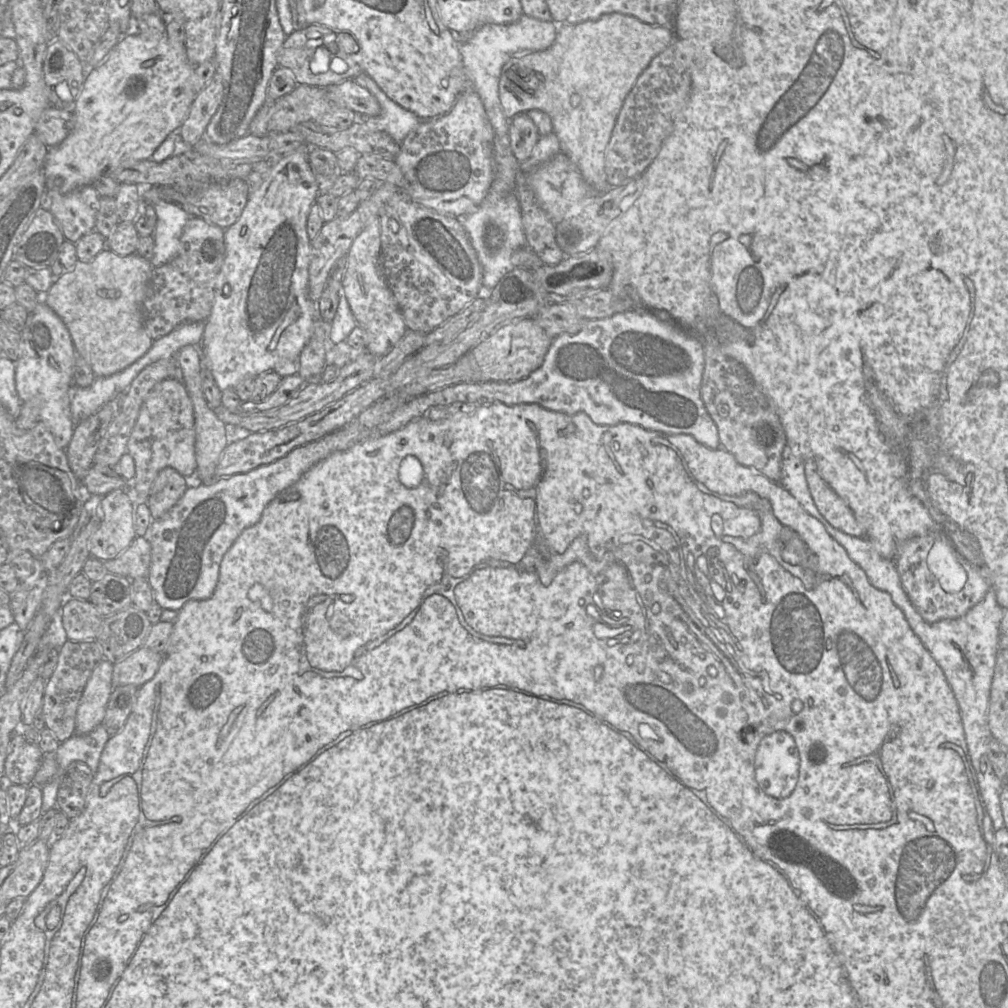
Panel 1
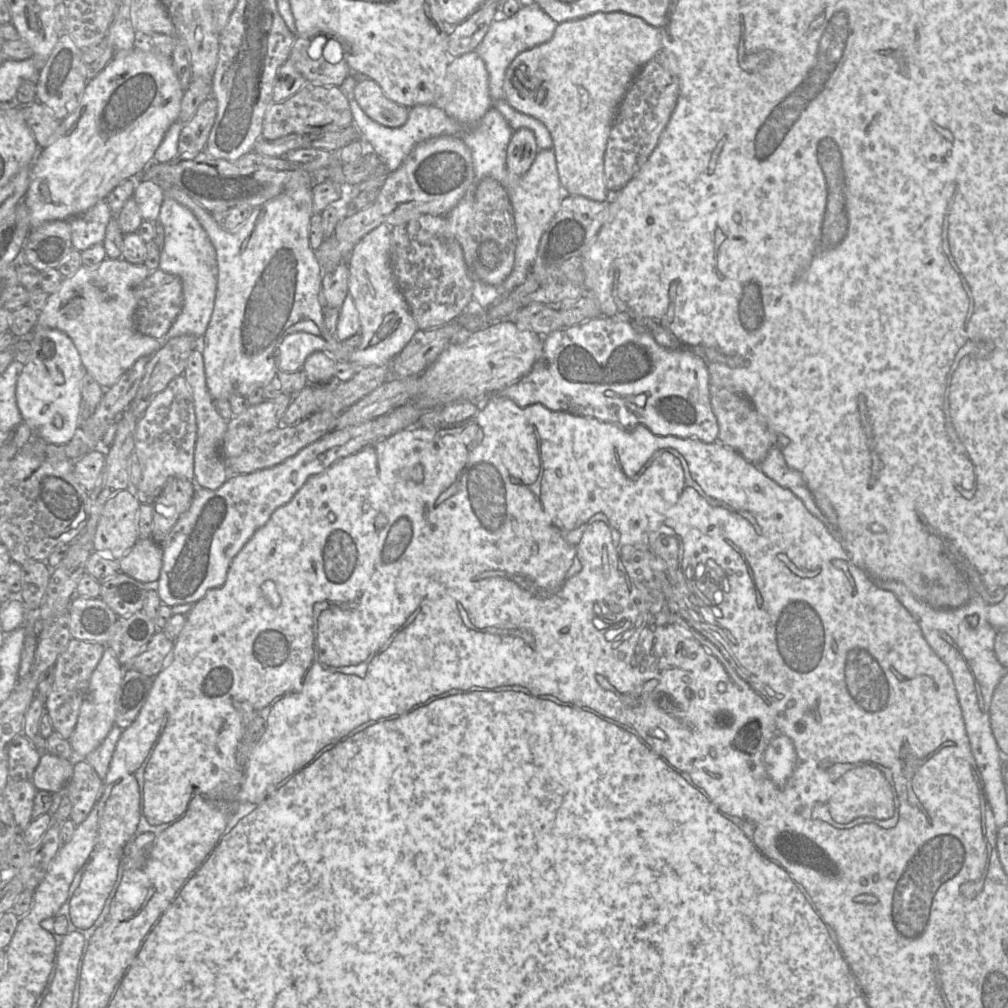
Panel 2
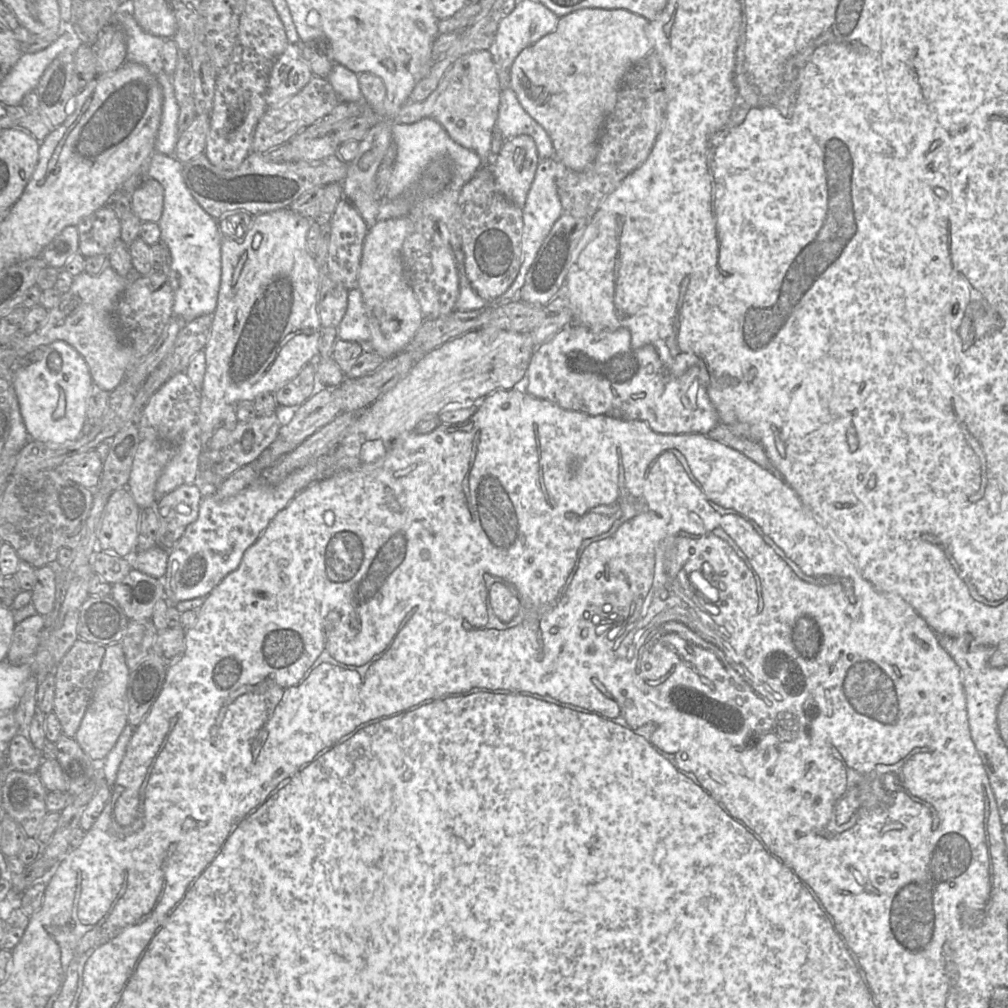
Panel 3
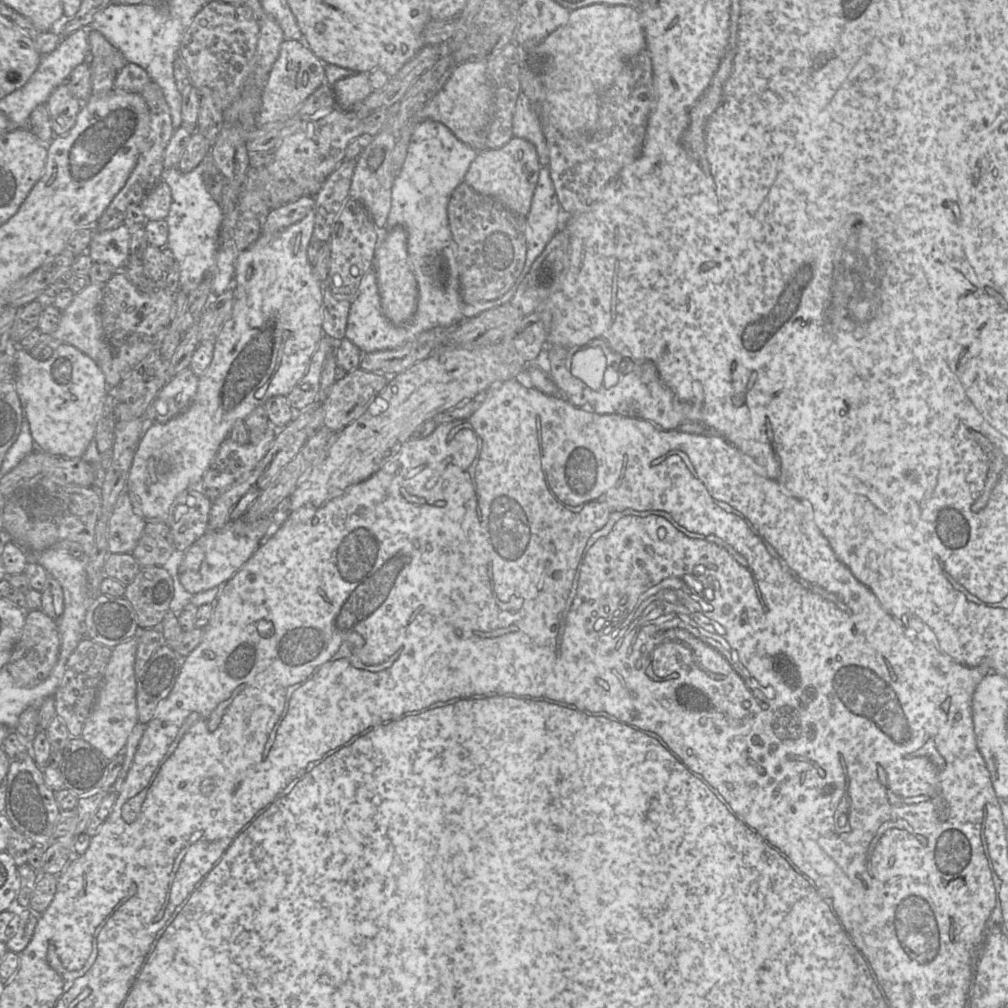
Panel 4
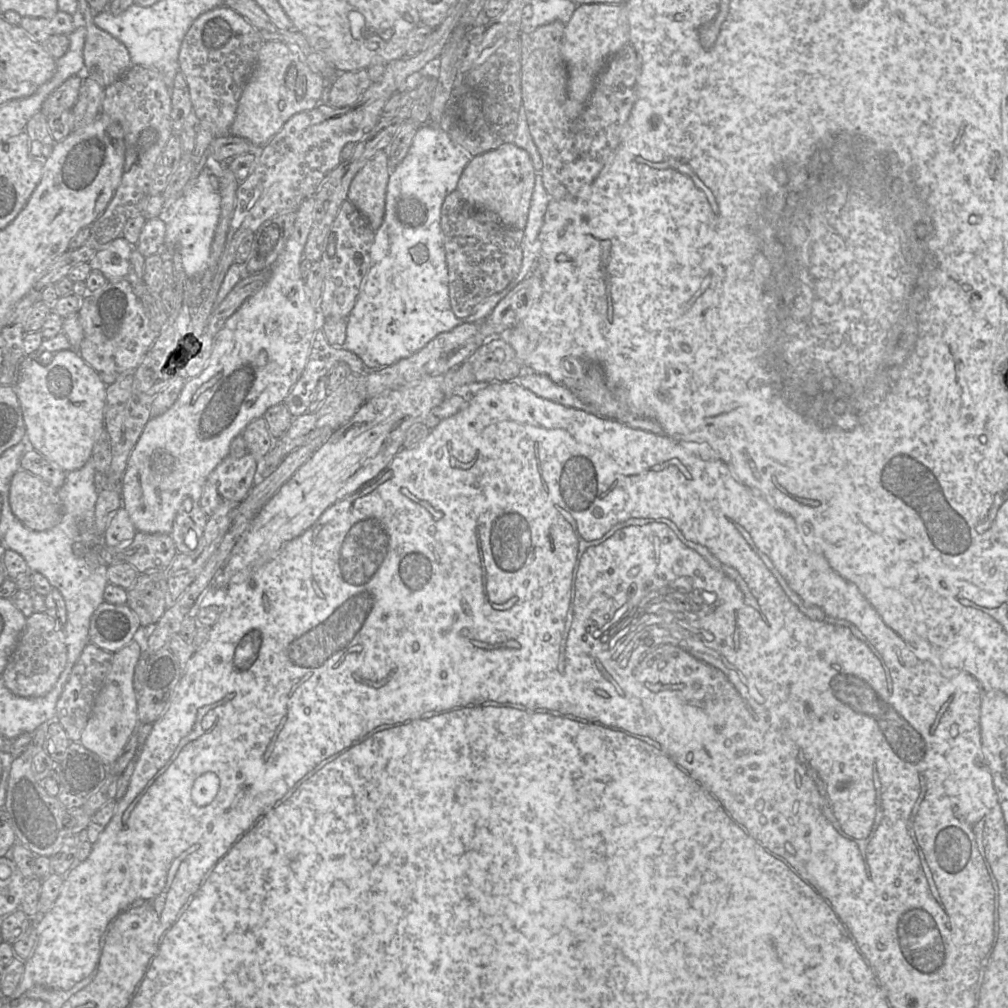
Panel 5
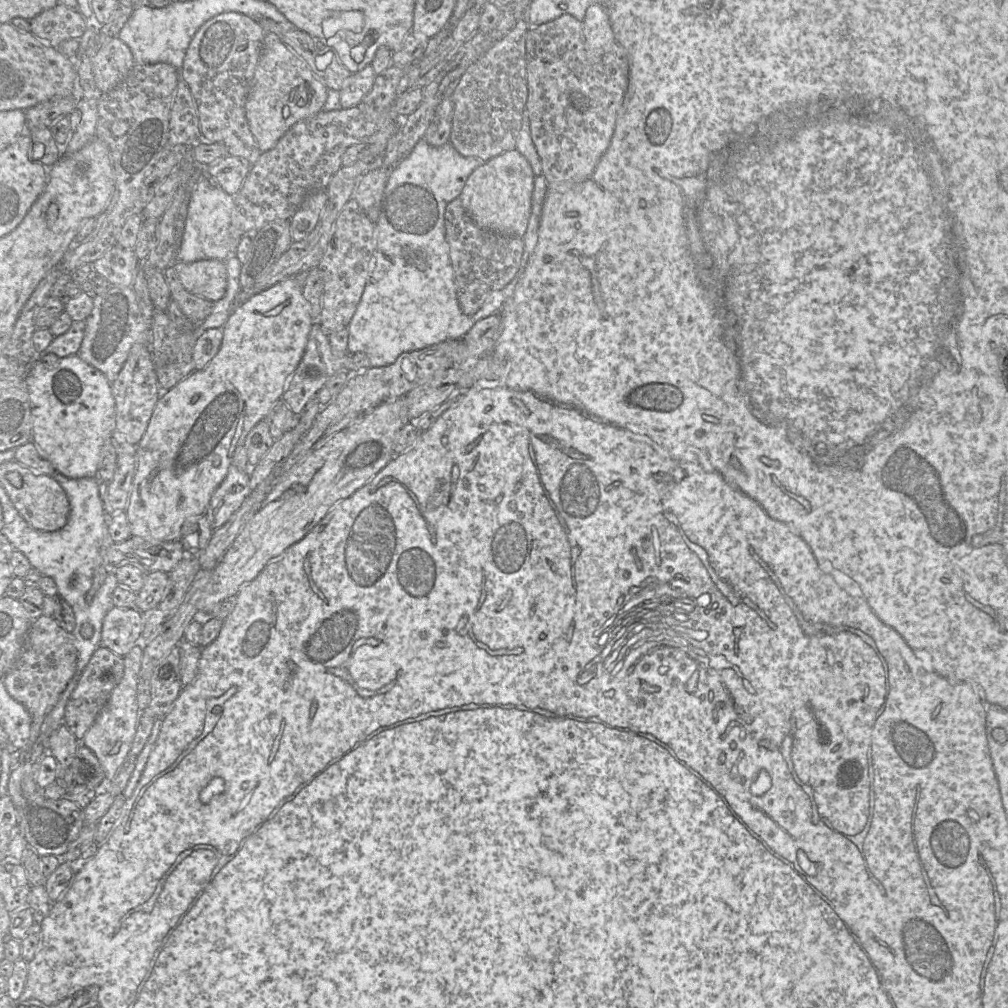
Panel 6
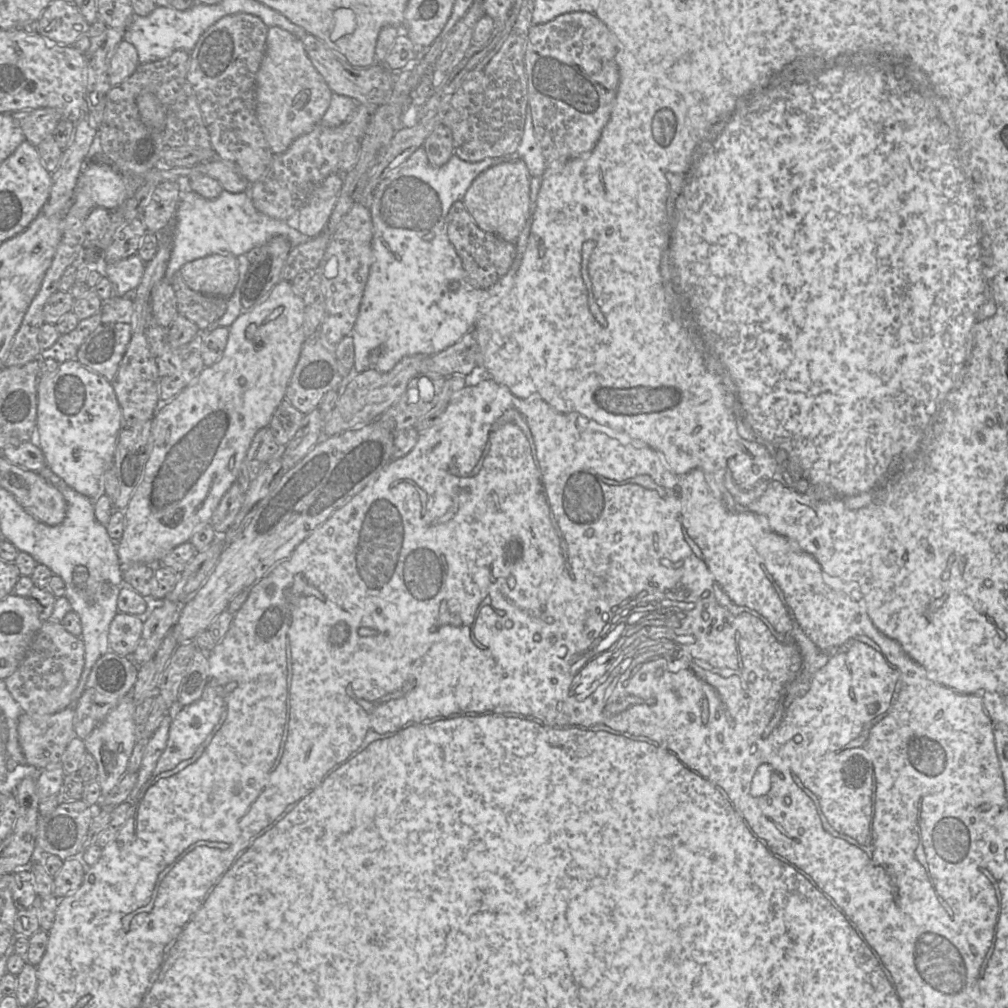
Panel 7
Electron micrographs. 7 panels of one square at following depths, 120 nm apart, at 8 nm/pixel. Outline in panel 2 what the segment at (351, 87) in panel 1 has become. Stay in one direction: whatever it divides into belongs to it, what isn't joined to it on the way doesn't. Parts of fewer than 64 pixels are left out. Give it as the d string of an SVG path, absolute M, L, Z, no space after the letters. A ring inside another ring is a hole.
M372 79L357 82L354 96L365 114L383 126L398 128L408 120L409 108L387 98Z

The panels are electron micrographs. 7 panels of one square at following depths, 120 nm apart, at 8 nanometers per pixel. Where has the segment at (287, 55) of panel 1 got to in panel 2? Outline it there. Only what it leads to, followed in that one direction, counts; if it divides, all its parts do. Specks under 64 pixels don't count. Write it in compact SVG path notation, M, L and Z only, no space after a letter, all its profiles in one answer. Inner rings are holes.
M295 37L289 59L307 80L307 83L339 87L345 78L352 74L345 59L345 50L343 49L344 58L338 63L330 63L323 56L312 60L307 49L313 38Z

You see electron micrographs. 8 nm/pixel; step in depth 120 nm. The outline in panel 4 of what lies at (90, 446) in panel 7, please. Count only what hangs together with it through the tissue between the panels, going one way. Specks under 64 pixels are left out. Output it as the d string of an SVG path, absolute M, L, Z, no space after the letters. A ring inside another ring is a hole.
M67 343L56 345L52 356L46 361L37 360L33 358L29 352L25 351L22 348L18 348L15 385L16 385L16 391L20 397L21 405L24 411L24 416L29 422L30 432L35 442L35 448L38 448L43 452L50 454L52 456L60 456L60 457L70 458L70 459L82 458L89 443L95 436L96 425L97 425L99 415L101 414L101 411L103 408L104 400L107 394L109 392L112 392L112 390L109 389L105 381L105 376L103 372L101 371L99 366L96 364L96 362L92 358L90 358L89 356L81 352L79 349L77 349L76 347Z

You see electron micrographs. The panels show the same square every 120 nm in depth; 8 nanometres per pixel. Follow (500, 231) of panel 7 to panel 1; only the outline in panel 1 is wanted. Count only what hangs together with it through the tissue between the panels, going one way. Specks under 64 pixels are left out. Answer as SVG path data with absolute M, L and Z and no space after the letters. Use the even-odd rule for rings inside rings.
M521 113L510 120L509 137L516 159L527 160L540 139L538 129L527 113Z

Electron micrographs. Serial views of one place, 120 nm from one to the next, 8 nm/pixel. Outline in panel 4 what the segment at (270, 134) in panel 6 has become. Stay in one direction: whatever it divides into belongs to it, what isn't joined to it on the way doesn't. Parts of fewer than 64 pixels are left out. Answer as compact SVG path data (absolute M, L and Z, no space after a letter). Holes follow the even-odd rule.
M285 39L273 64L264 90L261 108L256 116L256 127L285 121L320 86L326 83L325 64L315 56L304 41Z

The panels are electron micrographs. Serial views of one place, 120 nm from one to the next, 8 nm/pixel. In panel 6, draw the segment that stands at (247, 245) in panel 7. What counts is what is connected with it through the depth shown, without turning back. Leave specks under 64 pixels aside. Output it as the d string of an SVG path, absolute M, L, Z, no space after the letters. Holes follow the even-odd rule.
M202 177L193 191L188 205L188 213L182 234L177 261L192 263L199 260L216 259L226 262L236 257L236 250L243 232L232 226L234 195L229 195L220 187L211 188L208 179Z

